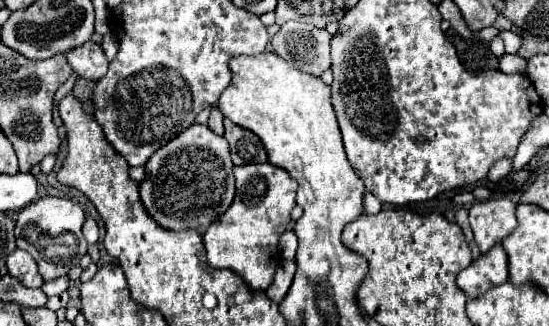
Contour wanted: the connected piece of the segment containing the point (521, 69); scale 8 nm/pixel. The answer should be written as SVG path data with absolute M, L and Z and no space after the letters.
M504 53L500 57L500 71L504 71L504 73L526 73L526 59L522 59L520 55Z

